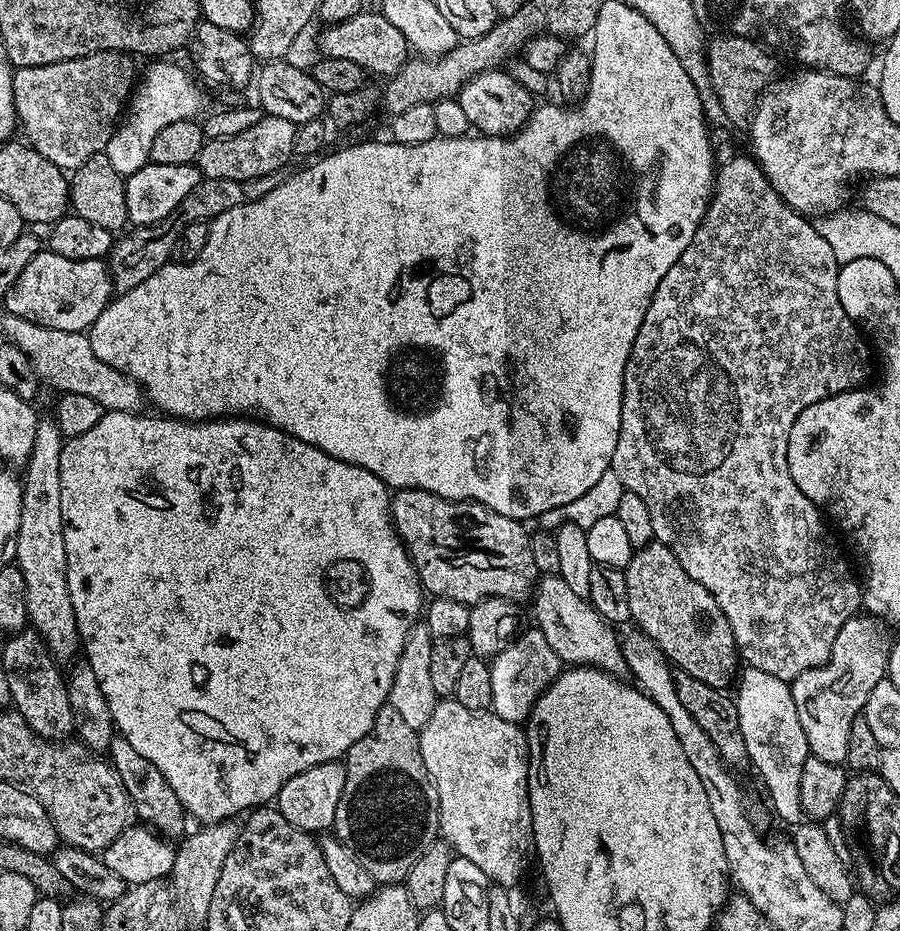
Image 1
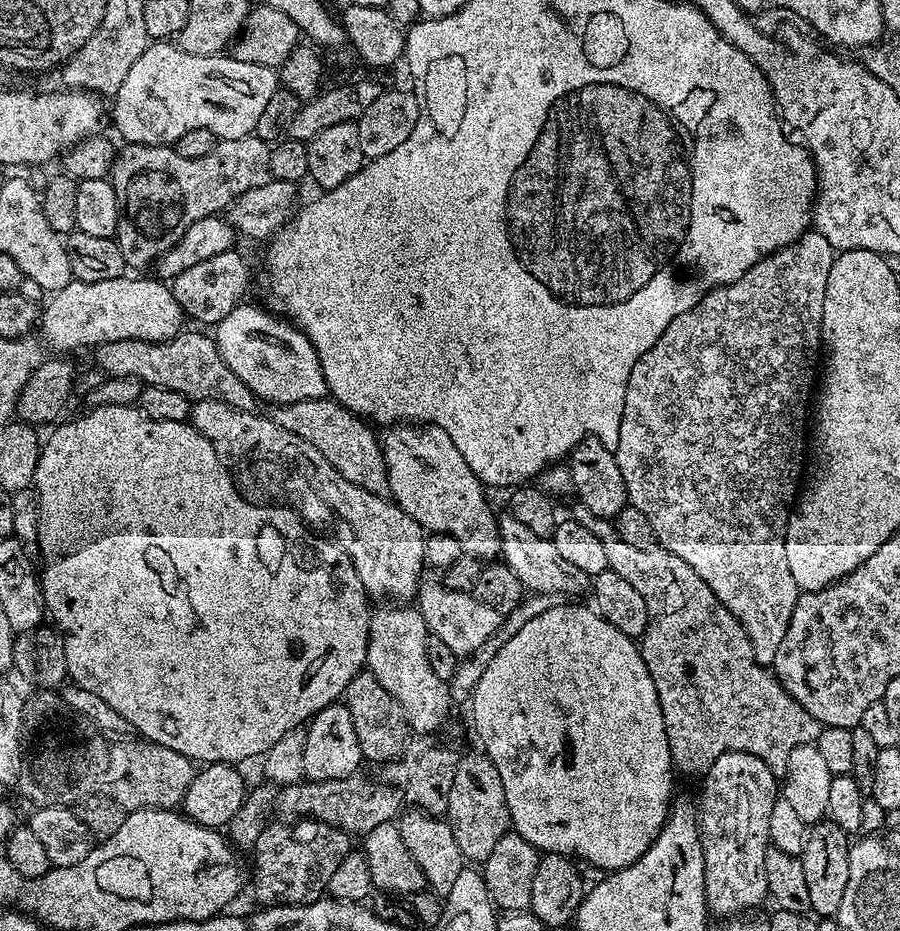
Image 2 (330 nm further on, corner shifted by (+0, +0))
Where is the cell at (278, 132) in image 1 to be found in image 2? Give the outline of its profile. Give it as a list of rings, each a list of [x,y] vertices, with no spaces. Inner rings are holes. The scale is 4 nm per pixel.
[[[255,134],[243,136],[242,138],[230,138],[220,140],[206,158],[182,158],[175,147],[163,144],[129,144],[123,145],[124,149],[115,153],[110,169],[110,179],[114,186],[114,194],[118,198],[120,207],[120,227],[116,229],[115,241],[118,250],[122,250],[122,258],[129,269],[144,268],[155,265],[156,259],[198,218],[215,216],[223,213],[234,203],[246,190],[254,190],[254,186],[262,186],[271,177],[270,156],[271,147],[266,141],[262,141]]]

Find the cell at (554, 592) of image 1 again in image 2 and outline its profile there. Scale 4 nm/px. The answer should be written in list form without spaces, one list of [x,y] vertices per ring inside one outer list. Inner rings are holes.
[[[392,426],[383,433],[382,447],[384,461],[388,467],[387,495],[410,519],[418,522],[425,533],[450,534],[458,546],[462,546],[464,555],[472,556],[481,562],[492,562],[500,556],[500,525],[497,513],[492,513],[488,505],[489,493],[480,479],[466,466],[466,460],[458,454],[458,448],[450,442],[441,428],[431,426]]]

